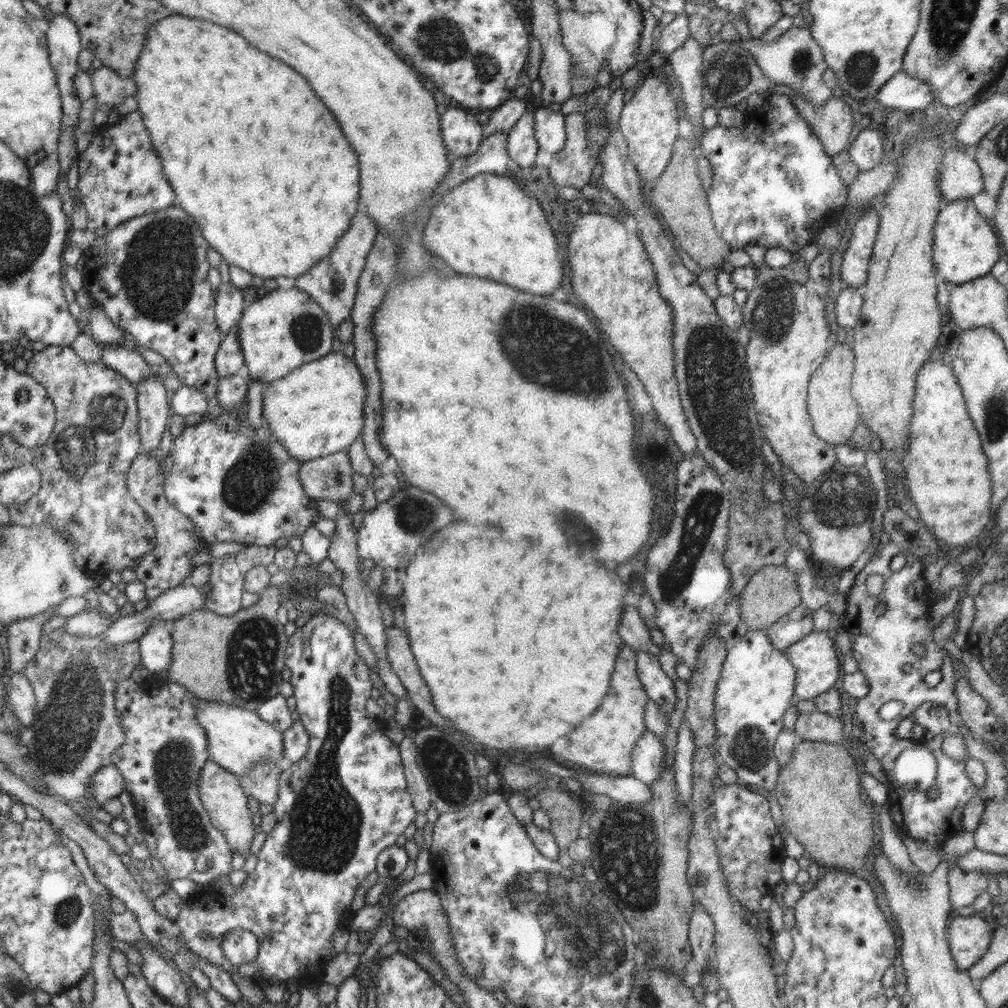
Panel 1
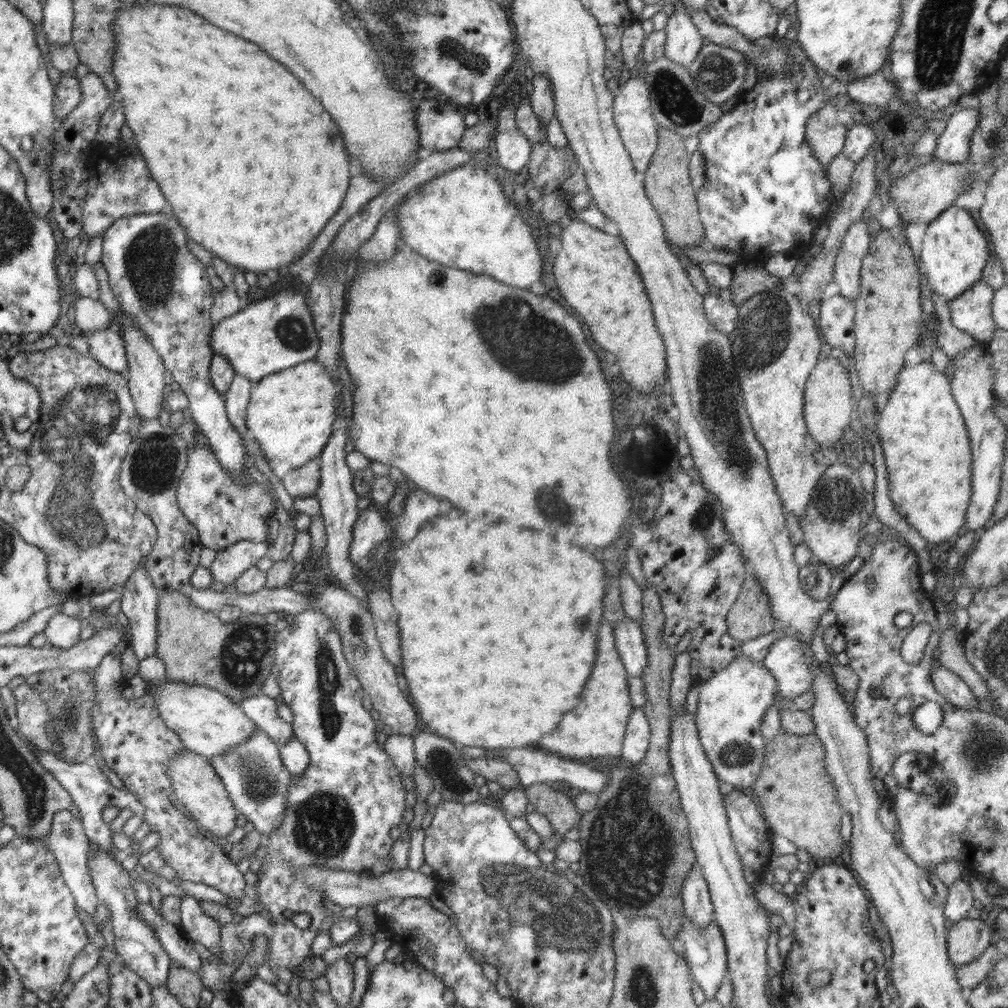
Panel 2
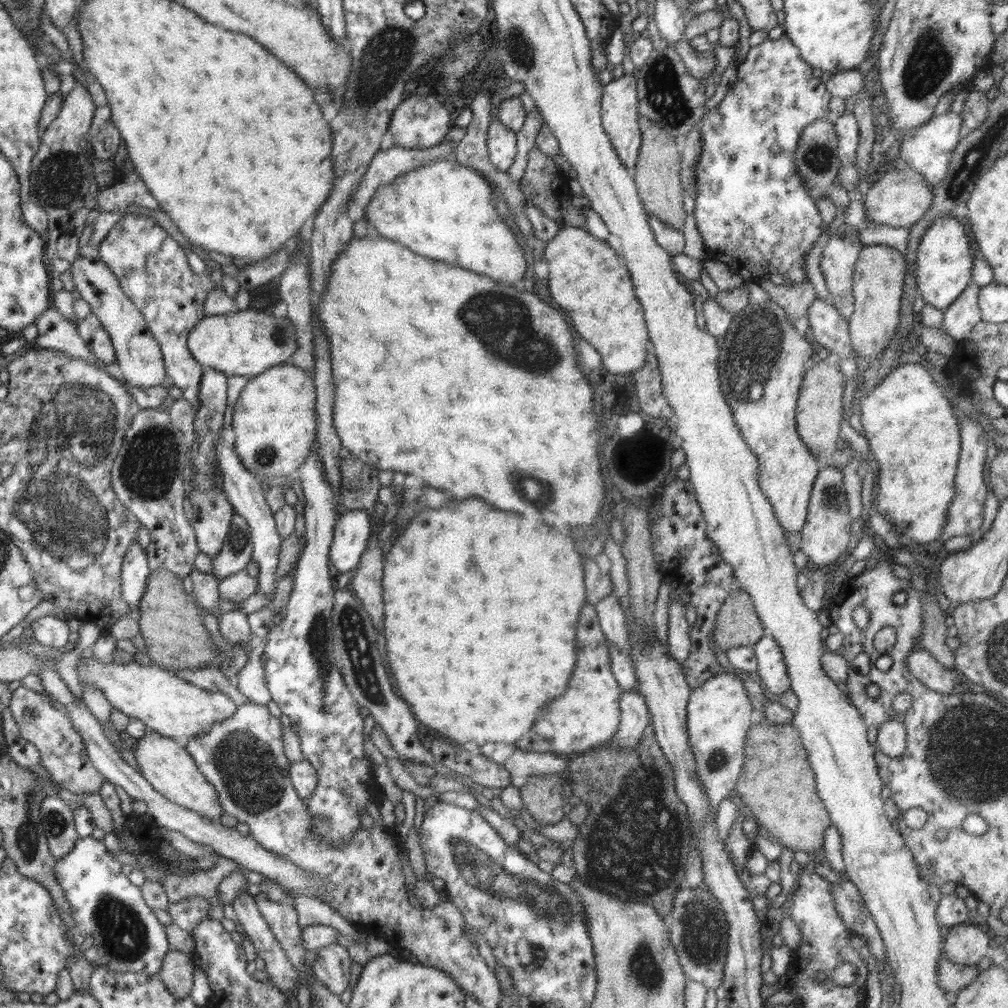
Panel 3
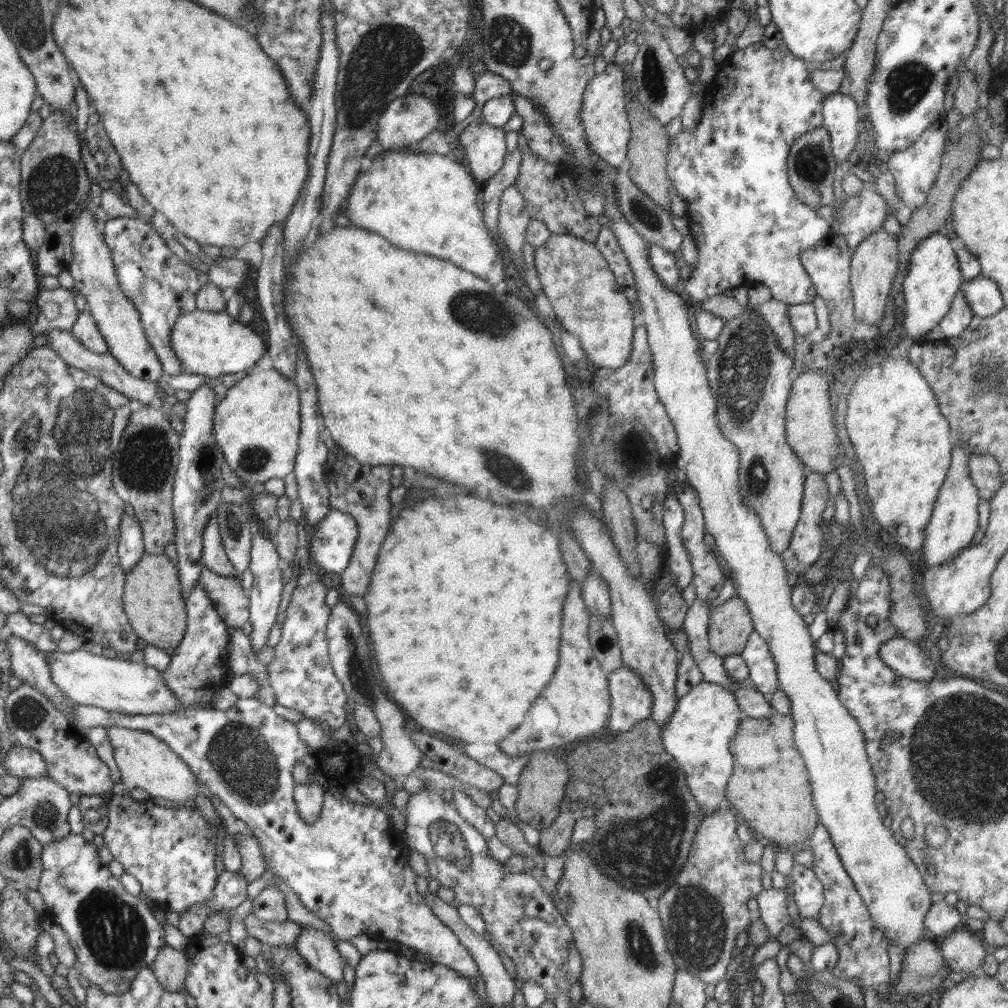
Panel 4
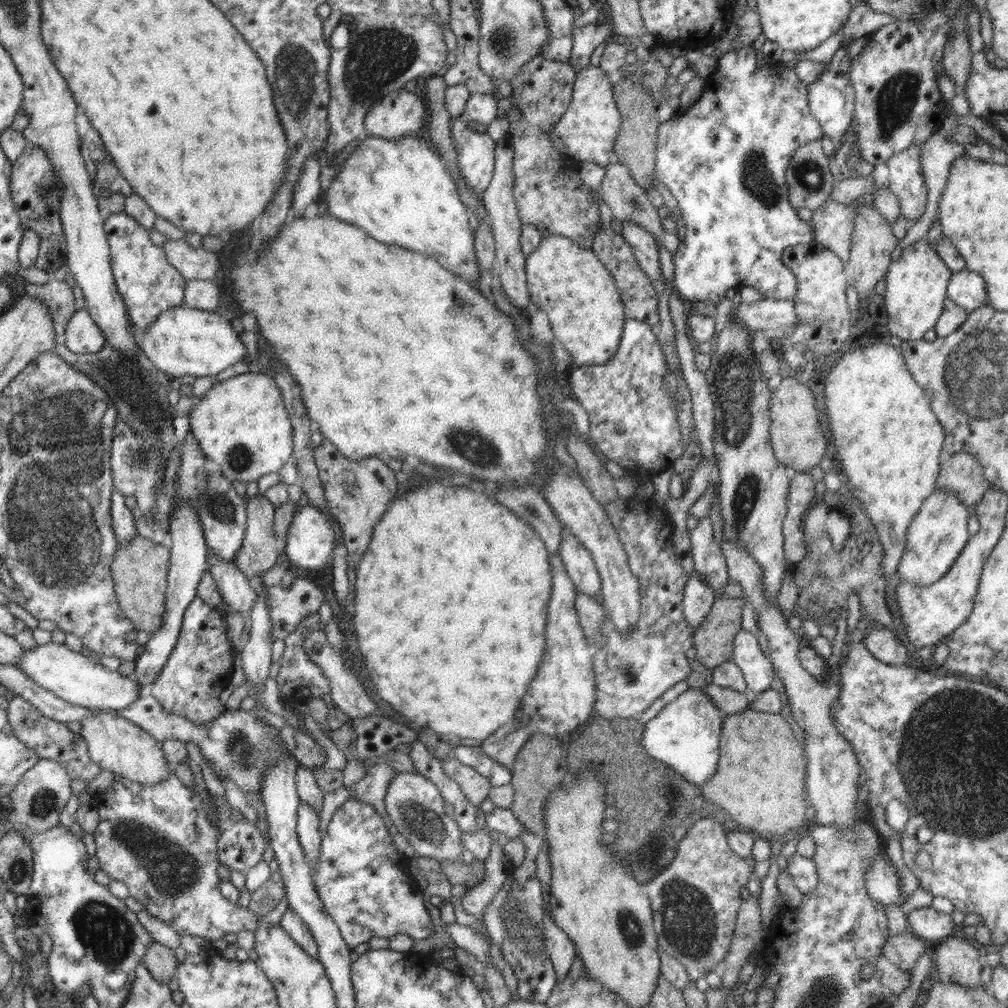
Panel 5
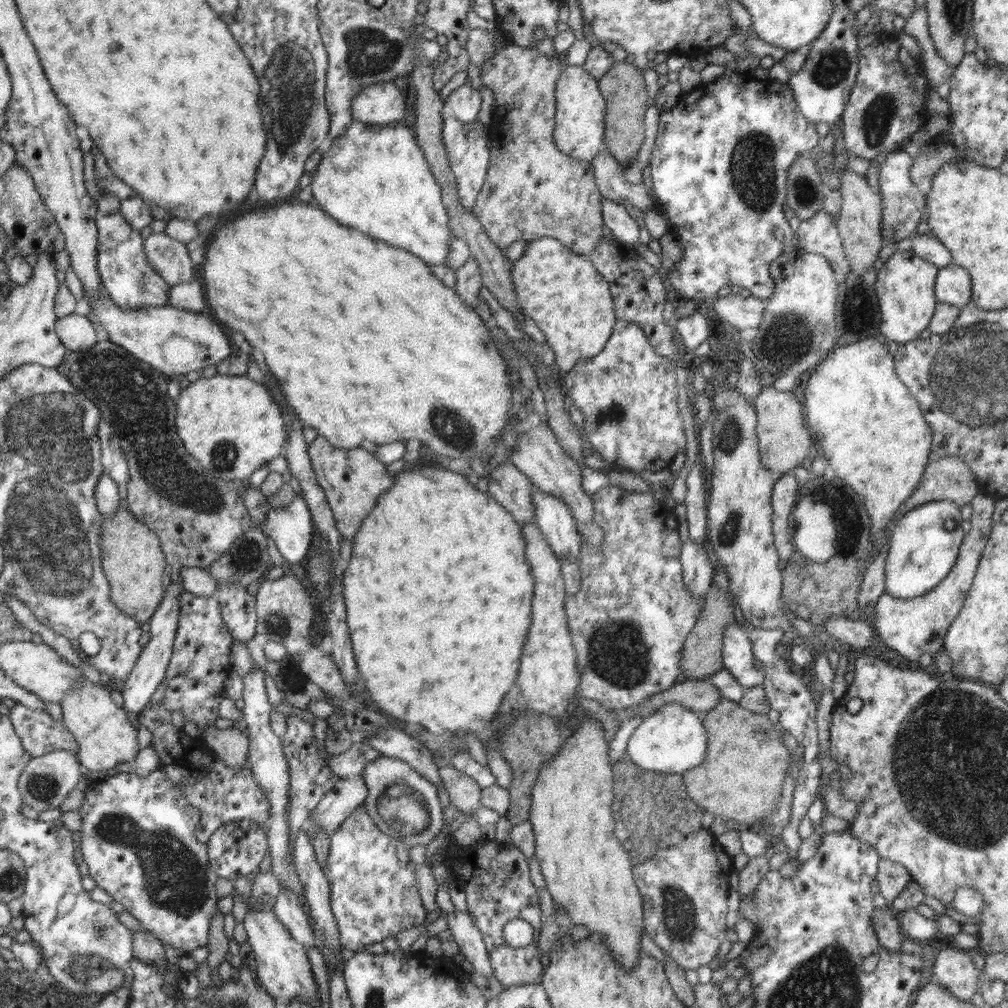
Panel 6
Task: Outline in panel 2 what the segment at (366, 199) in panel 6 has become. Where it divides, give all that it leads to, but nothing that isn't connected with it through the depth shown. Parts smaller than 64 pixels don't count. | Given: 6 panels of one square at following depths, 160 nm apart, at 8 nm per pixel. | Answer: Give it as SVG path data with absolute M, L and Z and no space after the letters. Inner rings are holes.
M436 99L422 100L416 107L415 121L422 151L429 153L459 148L467 126L464 116L453 103L440 103ZM456 167L423 182L404 197L397 210L401 240L420 256L444 266L486 275L513 287L528 289L530 284L540 281L544 272L542 256L532 229L524 223L515 202L502 193L502 185L494 172L488 172L483 167Z

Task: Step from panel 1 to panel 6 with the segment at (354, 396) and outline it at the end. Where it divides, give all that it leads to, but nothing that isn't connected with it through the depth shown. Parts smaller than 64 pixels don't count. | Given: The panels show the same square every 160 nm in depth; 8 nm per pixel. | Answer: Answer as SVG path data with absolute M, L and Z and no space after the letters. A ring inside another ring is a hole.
M220 375L212 378L201 377L190 383L180 392L179 402L175 406L175 427L178 436L184 442L186 452L196 459L202 468L211 472L222 480L236 480L249 478L257 468L267 466L268 462L282 452L282 445L288 436L282 411L264 383L249 380L246 375L229 376Z

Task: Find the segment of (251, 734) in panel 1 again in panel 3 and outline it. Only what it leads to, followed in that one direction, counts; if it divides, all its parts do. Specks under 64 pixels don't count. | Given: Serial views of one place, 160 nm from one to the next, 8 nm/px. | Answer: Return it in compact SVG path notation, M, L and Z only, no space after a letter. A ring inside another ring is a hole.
M92 654L87 663L77 670L77 675L81 685L87 682L87 684L97 686L114 709L121 710L128 717L138 718L148 727L148 730L156 731L158 734L174 740L180 740L183 744L201 737L214 723L230 718L238 707L227 694L199 688L176 677L174 672L160 668L153 663L146 666L138 664L137 661L106 664Z

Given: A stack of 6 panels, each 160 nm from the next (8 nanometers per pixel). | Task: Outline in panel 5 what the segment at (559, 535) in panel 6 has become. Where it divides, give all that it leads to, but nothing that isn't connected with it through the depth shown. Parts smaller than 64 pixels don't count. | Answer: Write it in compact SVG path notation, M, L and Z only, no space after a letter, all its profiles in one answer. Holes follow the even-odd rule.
M566 528L559 544L559 557L565 564L565 569L577 592L598 598L601 594L602 580L592 555Z

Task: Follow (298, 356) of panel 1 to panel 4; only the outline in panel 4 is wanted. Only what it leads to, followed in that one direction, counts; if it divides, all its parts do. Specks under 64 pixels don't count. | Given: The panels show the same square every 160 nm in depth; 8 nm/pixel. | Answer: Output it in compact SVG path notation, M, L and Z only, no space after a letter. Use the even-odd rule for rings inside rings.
M198 308L194 312L188 312L176 320L176 326L172 327L172 351L176 353L184 373L200 374L211 378L220 378L224 374L236 374L244 372L260 359L268 349L261 335L240 320L230 317L227 313L203 311Z

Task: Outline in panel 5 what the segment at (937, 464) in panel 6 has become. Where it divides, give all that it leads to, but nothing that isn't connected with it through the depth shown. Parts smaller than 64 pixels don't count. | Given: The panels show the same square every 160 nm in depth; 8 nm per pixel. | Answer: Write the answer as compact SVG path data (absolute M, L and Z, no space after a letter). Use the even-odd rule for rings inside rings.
M952 453L948 460L941 462L938 478L936 479L935 490L944 489L958 497L966 506L975 505L985 492L992 488L986 480L982 465L967 453Z

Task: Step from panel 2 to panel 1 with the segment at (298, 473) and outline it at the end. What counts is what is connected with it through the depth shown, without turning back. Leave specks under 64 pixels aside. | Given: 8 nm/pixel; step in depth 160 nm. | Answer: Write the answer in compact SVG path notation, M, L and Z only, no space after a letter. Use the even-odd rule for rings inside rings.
M340 451L303 462L299 468L303 491L314 499L337 503L350 499L355 494L352 490L355 470L349 460L347 451Z

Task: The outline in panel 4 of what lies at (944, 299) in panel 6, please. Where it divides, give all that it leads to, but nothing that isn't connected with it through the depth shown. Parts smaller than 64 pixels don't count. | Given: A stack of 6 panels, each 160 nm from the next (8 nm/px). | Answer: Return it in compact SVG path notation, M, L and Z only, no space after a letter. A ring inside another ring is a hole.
M985 276L963 279L959 290L963 292L964 298L976 316L994 316L996 312L1006 308L998 285Z

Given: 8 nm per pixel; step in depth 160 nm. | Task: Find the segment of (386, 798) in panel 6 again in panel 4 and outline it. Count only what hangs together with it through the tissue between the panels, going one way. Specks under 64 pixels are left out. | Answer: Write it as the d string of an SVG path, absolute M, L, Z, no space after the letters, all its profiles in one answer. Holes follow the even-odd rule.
M424 790L411 794L406 804L405 831L408 838L404 843L408 850L424 856L428 874L442 886L454 890L455 898L458 898L460 904L467 904L478 910L486 924L486 933L492 936L492 943L523 982L530 979L538 983L546 991L547 1000L554 1002L560 992L568 993L570 987L581 979L584 970L582 957L576 950L572 929L566 925L564 917L551 899L551 894L544 893L539 881L532 874L506 874L502 863L489 856L486 846L488 840L460 817L454 804L445 802L441 794L435 791Z

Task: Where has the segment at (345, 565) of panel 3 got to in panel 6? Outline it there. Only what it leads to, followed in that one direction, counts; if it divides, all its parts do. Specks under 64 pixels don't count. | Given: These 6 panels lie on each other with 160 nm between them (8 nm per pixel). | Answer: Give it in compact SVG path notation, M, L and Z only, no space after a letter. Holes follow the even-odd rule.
M294 497L286 508L269 508L261 526L256 522L254 526L260 527L265 536L274 540L287 560L288 568L306 561L312 536L316 535L316 527L304 498Z

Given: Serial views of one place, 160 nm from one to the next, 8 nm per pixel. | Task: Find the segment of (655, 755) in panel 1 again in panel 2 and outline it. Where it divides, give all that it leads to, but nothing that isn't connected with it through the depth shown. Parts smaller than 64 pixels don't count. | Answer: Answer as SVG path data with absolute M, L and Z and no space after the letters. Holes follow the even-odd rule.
M632 709L626 732L623 738L621 757L638 765L644 760L644 755L650 744L650 727L643 709Z

